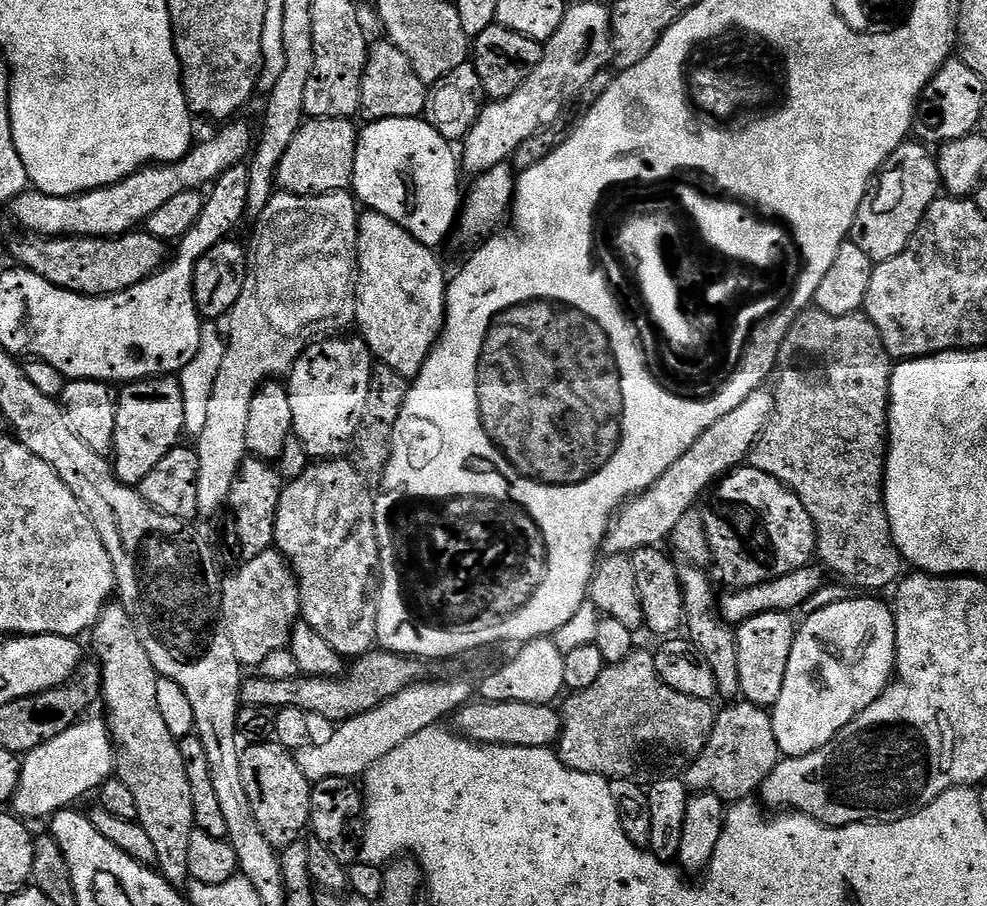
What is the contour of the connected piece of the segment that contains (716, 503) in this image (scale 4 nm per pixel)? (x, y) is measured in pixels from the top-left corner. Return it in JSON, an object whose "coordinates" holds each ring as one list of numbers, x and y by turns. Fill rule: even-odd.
{"coordinates":[[741,466,723,477,711,496,712,501,702,511,702,523,708,540,711,567,716,567,721,582,728,584,724,586,732,590,758,586,799,568,809,567,811,560,808,559,813,559,816,551,816,528,802,502,786,485,762,470]]}

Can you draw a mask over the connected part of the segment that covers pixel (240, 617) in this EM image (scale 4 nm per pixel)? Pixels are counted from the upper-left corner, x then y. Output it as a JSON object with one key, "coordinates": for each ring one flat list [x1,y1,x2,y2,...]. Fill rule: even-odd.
{"coordinates":[[269,550,247,557,237,572,223,577,220,585,222,632,226,642,234,646,234,654,241,666,259,666,274,650,285,647,292,639,292,630,298,623,300,585,292,574,287,560,279,551]]}

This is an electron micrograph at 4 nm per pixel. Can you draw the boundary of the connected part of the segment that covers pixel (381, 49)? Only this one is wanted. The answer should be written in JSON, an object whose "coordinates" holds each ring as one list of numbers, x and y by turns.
{"coordinates":[[381,38,373,43,368,50,366,70,362,74,362,90,360,91,359,115,365,116,365,121,385,120,386,118,420,118,423,117,426,106,428,88,414,74,410,60,392,41]]}

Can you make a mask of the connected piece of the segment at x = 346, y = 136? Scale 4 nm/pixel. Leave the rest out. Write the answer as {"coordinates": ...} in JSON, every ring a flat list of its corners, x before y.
{"coordinates":[[309,119,300,125,298,134,290,138,276,171,275,187,295,196,327,194,347,189,352,183,352,170,358,139,357,125,347,120]]}

